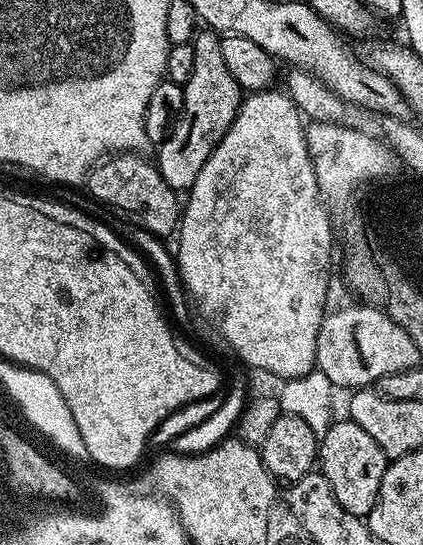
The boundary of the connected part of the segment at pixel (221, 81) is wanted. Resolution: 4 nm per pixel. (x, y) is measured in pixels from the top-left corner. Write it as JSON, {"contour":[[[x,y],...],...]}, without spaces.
{"contour":[[[214,31],[196,32],[193,38],[193,75],[189,75],[187,84],[183,86],[183,114],[171,128],[168,137],[158,146],[159,174],[176,191],[190,190],[201,167],[205,167],[217,143],[221,143],[221,139],[229,131],[239,111],[239,102],[245,96],[237,79],[229,75],[229,67],[225,67],[219,39],[220,34]]]}

